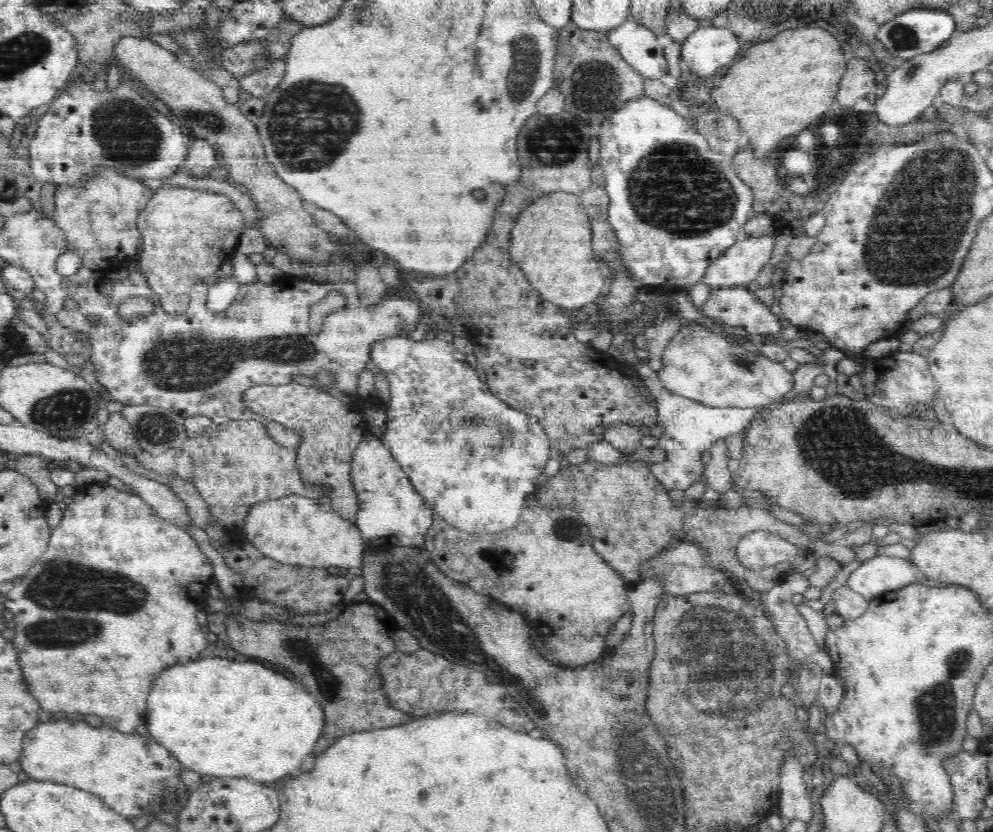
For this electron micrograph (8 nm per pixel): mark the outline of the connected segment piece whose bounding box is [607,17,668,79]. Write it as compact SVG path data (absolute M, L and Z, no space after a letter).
M631 17L619 27L607 31L610 46L618 49L620 56L644 78L659 79L667 73L668 63L663 53L663 47L658 42L658 35L641 25Z

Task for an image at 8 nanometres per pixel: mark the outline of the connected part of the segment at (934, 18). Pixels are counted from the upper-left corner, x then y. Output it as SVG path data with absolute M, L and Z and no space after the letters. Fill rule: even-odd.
M913 9L896 16L882 24L877 30L876 38L891 54L891 58L910 60L916 56L935 52L950 37L956 34L954 18L944 9Z

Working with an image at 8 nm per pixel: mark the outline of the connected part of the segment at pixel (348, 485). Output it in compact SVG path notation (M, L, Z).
M320 371L312 376L314 386L304 386L292 382L283 385L258 385L243 392L243 403L254 414L260 414L278 422L284 428L292 430L300 436L300 444L296 446L298 454L298 469L301 479L306 485L318 485L332 489L327 496L327 507L340 515L342 519L355 523L358 512L358 499L351 482L351 462L354 450L361 444L364 432L362 415L359 409L352 410L350 404L335 399L330 392L317 386L332 386L334 374L330 371Z

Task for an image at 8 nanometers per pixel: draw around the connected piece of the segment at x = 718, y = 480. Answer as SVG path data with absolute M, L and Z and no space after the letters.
M724 439L716 440L709 448L711 459L705 464L704 476L707 486L722 494L732 488L732 473L728 470L728 462L731 460L728 446Z

